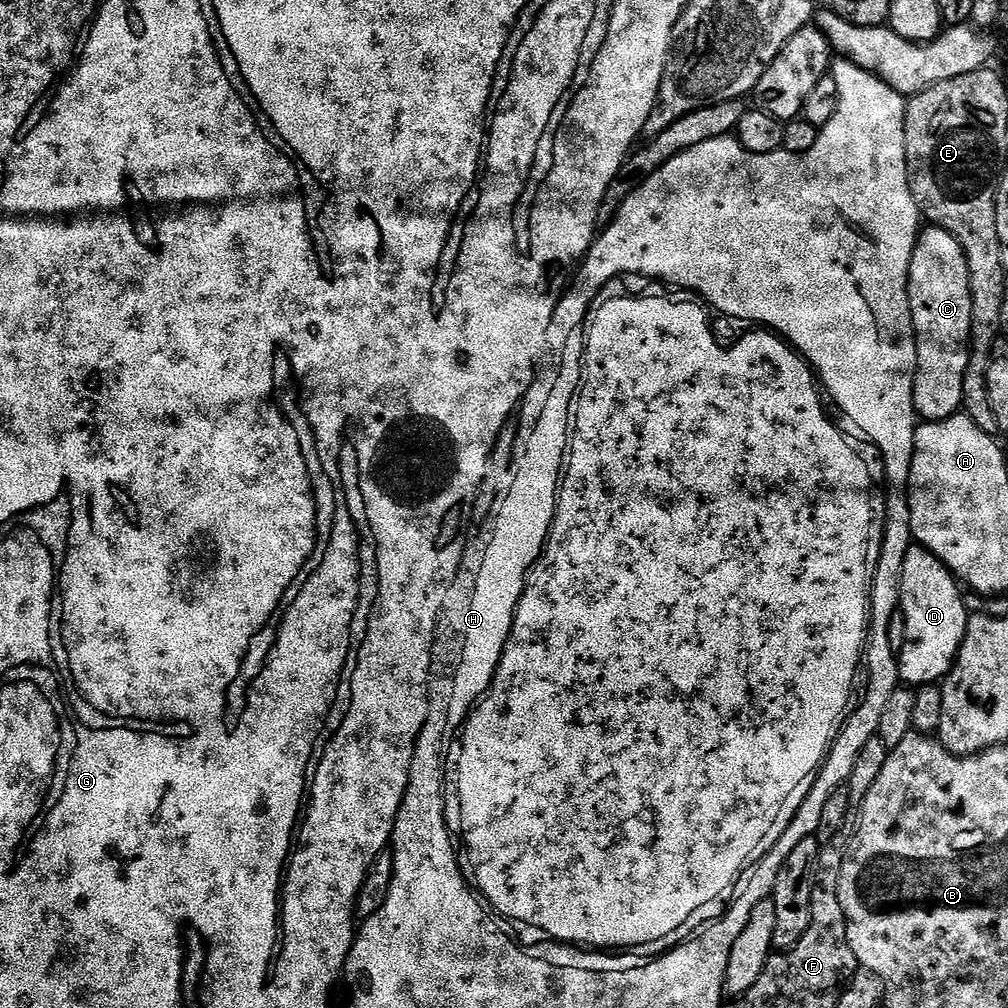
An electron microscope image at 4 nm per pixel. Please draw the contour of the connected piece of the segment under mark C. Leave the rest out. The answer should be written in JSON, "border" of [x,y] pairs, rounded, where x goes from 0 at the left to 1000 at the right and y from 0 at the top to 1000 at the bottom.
{"border":[[[921,224],[909,235],[907,252],[903,256],[901,299],[909,328],[909,378],[905,394],[909,412],[914,418],[938,417],[949,412],[956,400],[956,376],[964,339],[964,289],[960,275],[960,261],[954,244],[938,226]]]}

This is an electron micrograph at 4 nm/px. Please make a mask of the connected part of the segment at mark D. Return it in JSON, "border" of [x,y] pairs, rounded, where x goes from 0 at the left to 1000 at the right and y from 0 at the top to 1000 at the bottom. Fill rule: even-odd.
{"border":[[[907,542],[899,550],[899,558],[895,562],[895,577],[893,578],[893,602],[891,604],[894,609],[899,613],[899,637],[895,641],[895,645],[891,648],[891,654],[893,656],[893,673],[898,680],[901,681],[914,681],[917,679],[928,679],[936,676],[939,672],[940,668],[945,666],[948,662],[948,651],[951,649],[952,644],[956,642],[956,631],[962,625],[962,608],[958,601],[955,600],[957,588],[954,586],[953,580],[950,578],[944,566],[938,563],[938,561],[932,556],[927,550],[923,550],[923,546],[918,544]]]}

